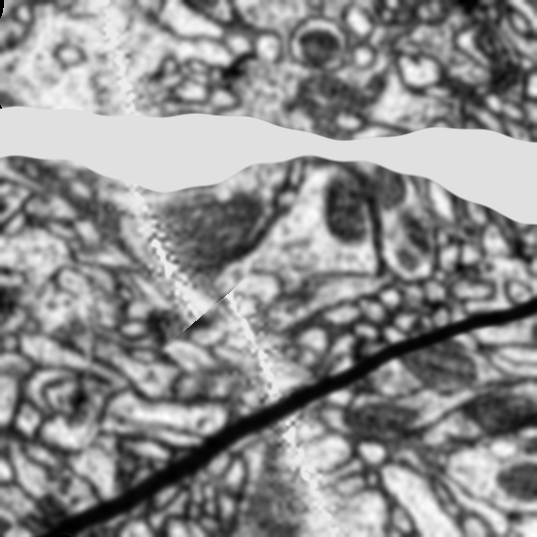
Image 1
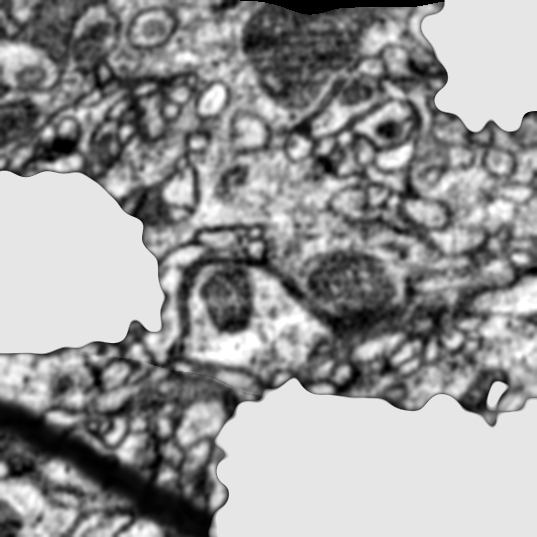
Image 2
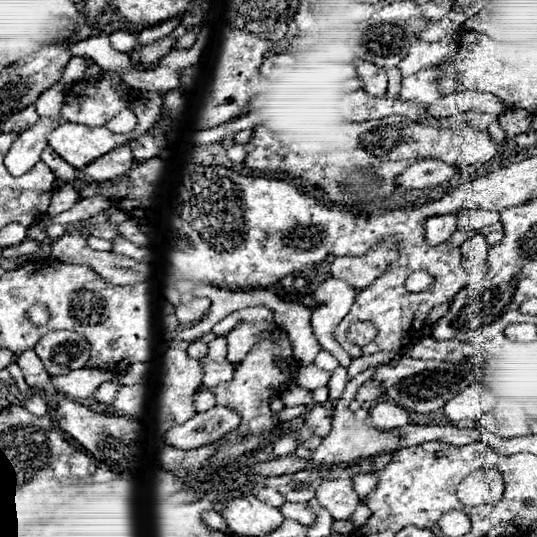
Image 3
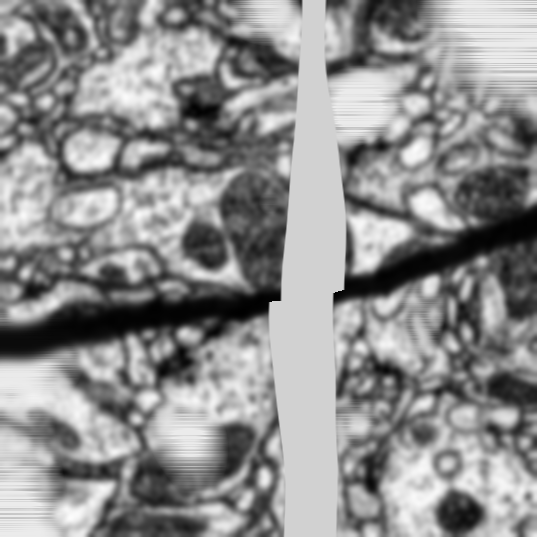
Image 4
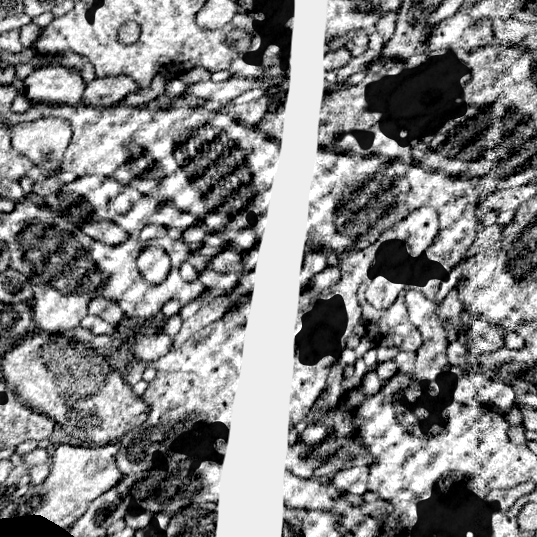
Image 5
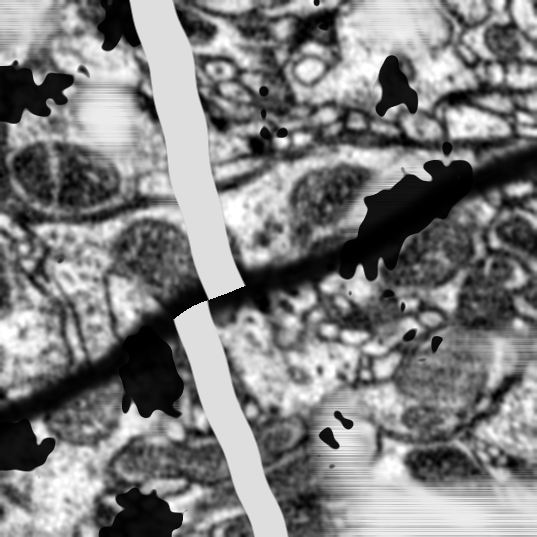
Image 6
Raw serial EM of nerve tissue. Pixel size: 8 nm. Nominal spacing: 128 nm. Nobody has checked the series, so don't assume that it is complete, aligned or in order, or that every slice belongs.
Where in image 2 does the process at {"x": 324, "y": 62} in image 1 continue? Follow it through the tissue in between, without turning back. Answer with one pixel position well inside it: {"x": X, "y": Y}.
{"x": 248, "y": 133}

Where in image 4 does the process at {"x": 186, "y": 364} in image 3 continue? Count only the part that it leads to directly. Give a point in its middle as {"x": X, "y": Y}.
{"x": 103, "y": 352}

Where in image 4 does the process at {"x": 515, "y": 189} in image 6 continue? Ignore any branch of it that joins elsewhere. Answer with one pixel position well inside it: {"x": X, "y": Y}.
{"x": 9, "y": 290}

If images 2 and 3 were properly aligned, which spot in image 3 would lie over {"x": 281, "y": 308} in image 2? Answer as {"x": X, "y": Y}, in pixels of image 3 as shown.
{"x": 281, "y": 220}

